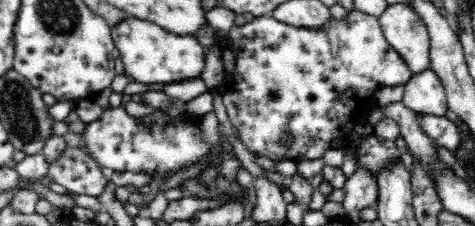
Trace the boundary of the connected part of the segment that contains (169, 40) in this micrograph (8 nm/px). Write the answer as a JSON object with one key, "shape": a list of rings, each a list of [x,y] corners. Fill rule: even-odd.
{"shape":[[[127,17],[111,28],[113,42],[121,52],[124,71],[134,81],[174,84],[185,80],[201,78],[205,68],[206,47],[200,44],[196,35],[171,33],[153,21]]]}

